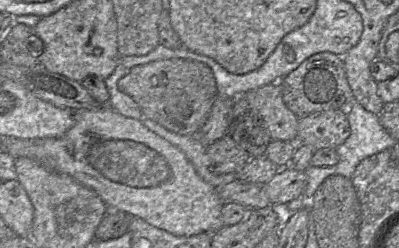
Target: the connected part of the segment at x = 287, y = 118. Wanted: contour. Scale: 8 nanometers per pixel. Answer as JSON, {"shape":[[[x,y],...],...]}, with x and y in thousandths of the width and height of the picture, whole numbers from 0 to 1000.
{"shape":[[[672,339],[614,379],[629,448],[659,488],[682,565],[739,573],[749,476],[714,423],[697,339]]]}

